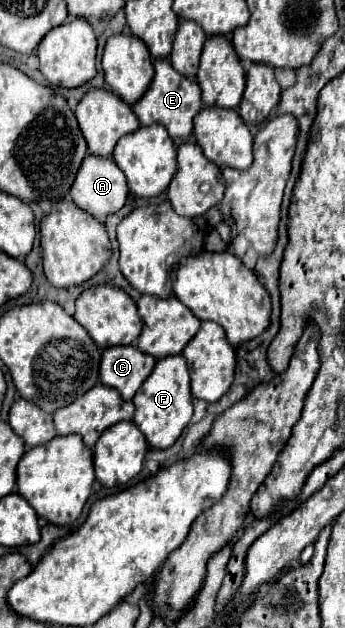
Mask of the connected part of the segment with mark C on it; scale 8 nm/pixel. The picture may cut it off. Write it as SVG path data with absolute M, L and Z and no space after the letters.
M108 347L102 353L100 379L104 385L118 389L118 393L130 401L140 389L144 379L152 373L156 359L142 353L138 347Z

